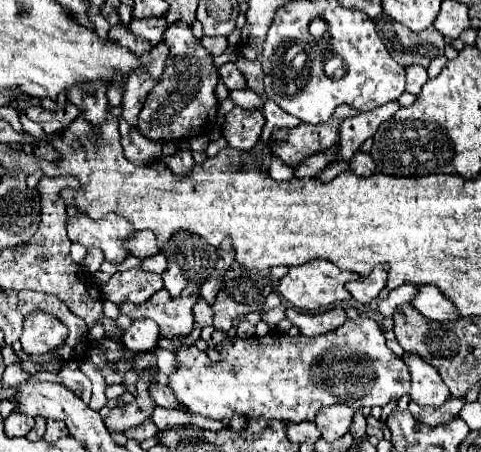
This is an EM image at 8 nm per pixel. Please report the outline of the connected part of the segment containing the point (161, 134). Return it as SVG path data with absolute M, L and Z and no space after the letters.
M177 21L165 29L163 43L169 45L169 57L159 83L147 95L139 113L137 129L151 141L163 139L191 139L197 135L209 135L215 125L219 101L215 95L217 67L213 57L203 49L199 39L191 33L189 23Z

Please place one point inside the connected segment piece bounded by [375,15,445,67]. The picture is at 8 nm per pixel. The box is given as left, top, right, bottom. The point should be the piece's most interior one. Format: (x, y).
(407, 47)

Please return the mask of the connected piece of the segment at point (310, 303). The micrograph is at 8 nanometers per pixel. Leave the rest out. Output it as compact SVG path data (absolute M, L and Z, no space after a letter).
M315 259L315 261L309 261L305 265L299 265L299 267L289 267L289 273L283 279L279 279L279 283L277 283L277 293L281 293L285 297L285 301L297 309L315 311L321 307L329 307L337 301L351 299L351 293L345 289L345 283L351 279L357 279L357 277L359 277L357 273L341 271L331 261Z

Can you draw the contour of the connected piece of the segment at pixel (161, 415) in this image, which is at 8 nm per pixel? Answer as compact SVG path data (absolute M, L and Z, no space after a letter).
M155 407L153 413L151 413L151 419L157 423L157 427L161 431L169 429L169 427L177 427L177 425L199 425L199 427L205 427L205 429L211 429L211 431L219 431L223 429L225 425L221 421L213 421L213 419L205 419L205 417L199 417L199 415L193 415L193 413L185 413L181 409L163 409L163 407Z

